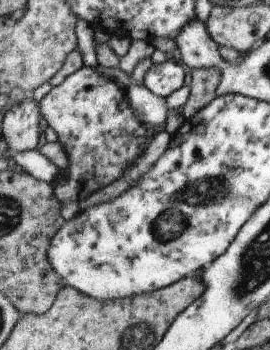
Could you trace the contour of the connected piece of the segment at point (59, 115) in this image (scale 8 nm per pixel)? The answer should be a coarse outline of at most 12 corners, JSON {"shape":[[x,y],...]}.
{"shape":[[81,66],[38,101],[68,159],[59,207],[119,178],[156,134]]}

